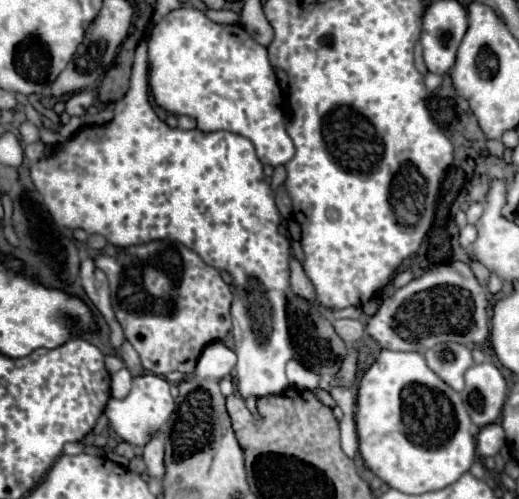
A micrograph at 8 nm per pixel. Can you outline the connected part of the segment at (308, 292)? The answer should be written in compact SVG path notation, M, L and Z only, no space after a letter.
M292 258L292 262L290 262L290 288L296 296L300 296L308 302L314 302L314 286L310 284L308 276L302 270L302 264L296 258Z

